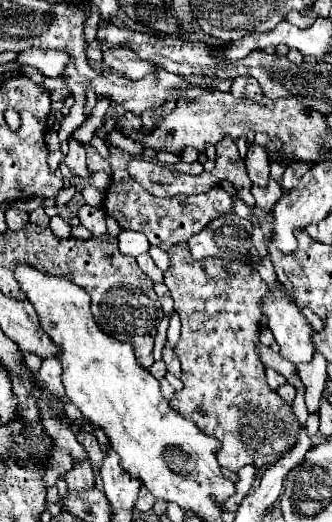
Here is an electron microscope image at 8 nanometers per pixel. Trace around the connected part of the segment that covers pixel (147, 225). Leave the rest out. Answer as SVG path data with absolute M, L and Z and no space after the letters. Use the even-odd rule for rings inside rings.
M110 146L108 162L112 166L112 180L106 188L102 210L110 218L114 218L122 230L136 230L136 232L146 234L150 246L158 246L162 250L168 250L170 246L184 242L190 236L198 234L210 220L232 212L232 198L220 186L216 186L204 194L156 198L150 192L146 192L134 178L130 178L128 170L126 170L126 166L130 162L130 154L122 152L120 148Z

